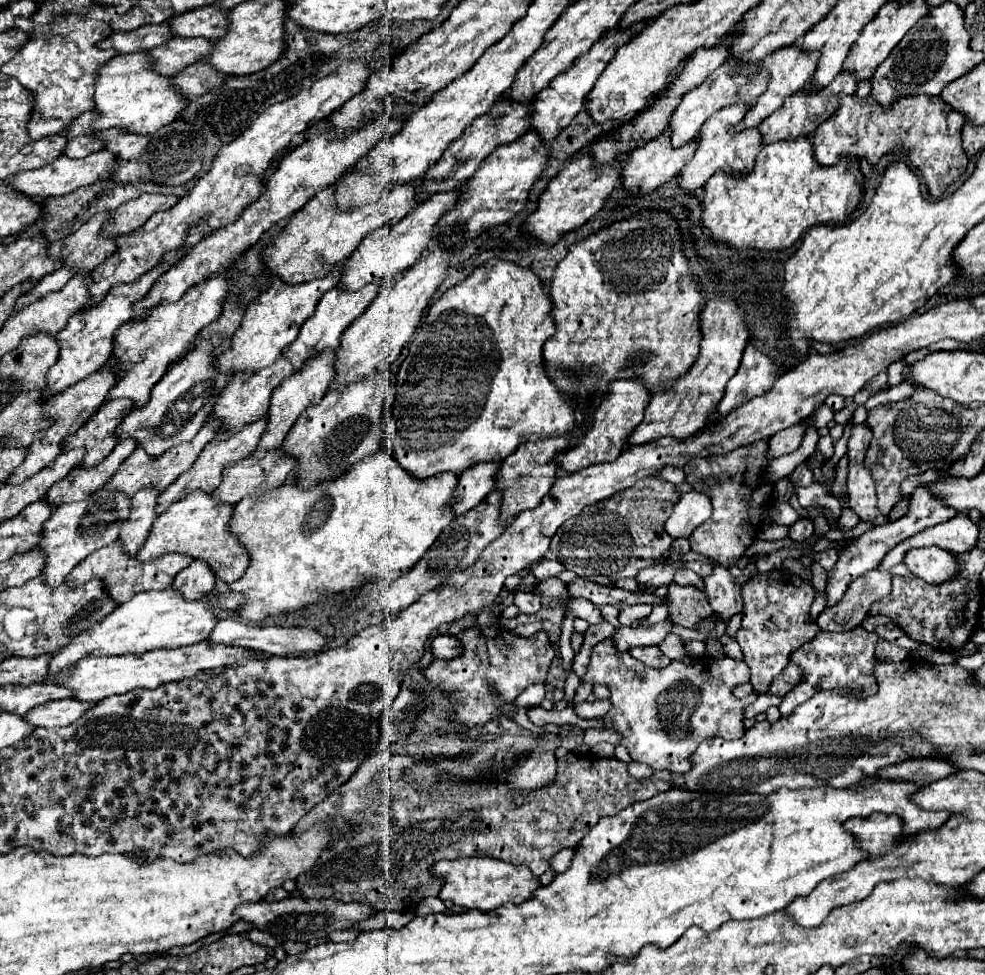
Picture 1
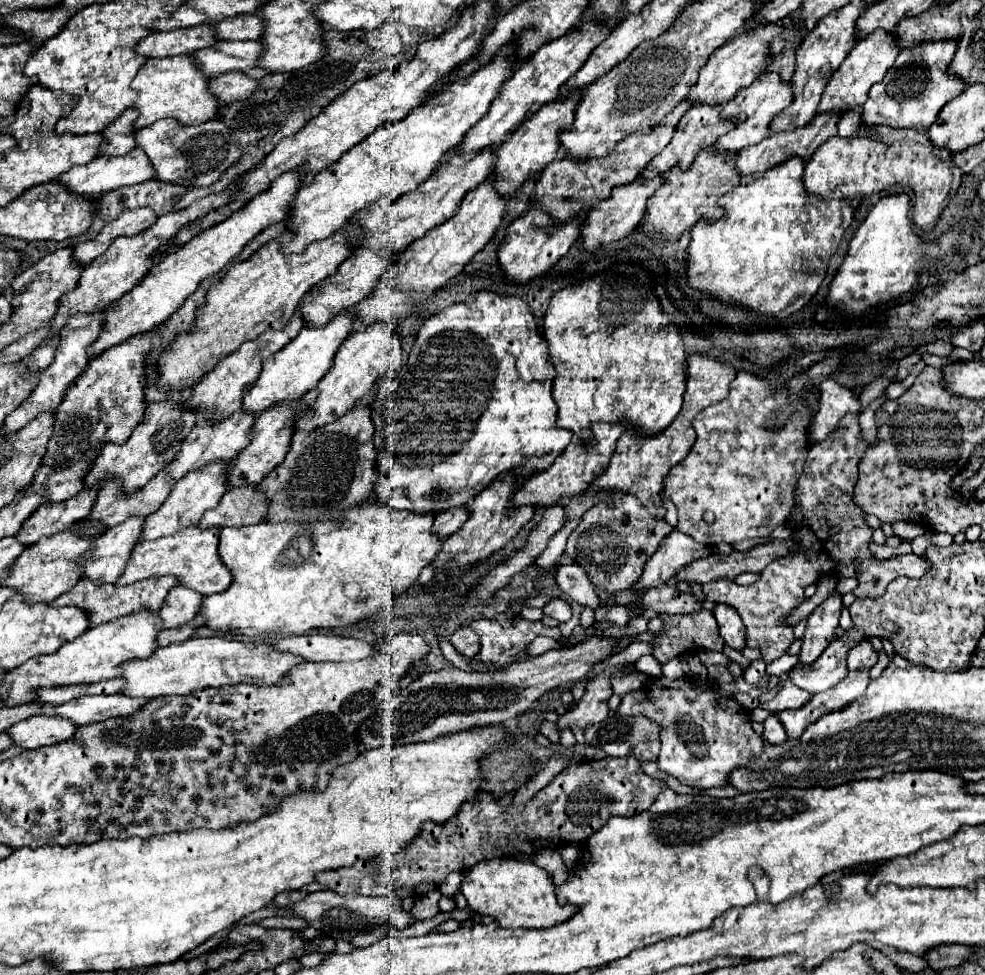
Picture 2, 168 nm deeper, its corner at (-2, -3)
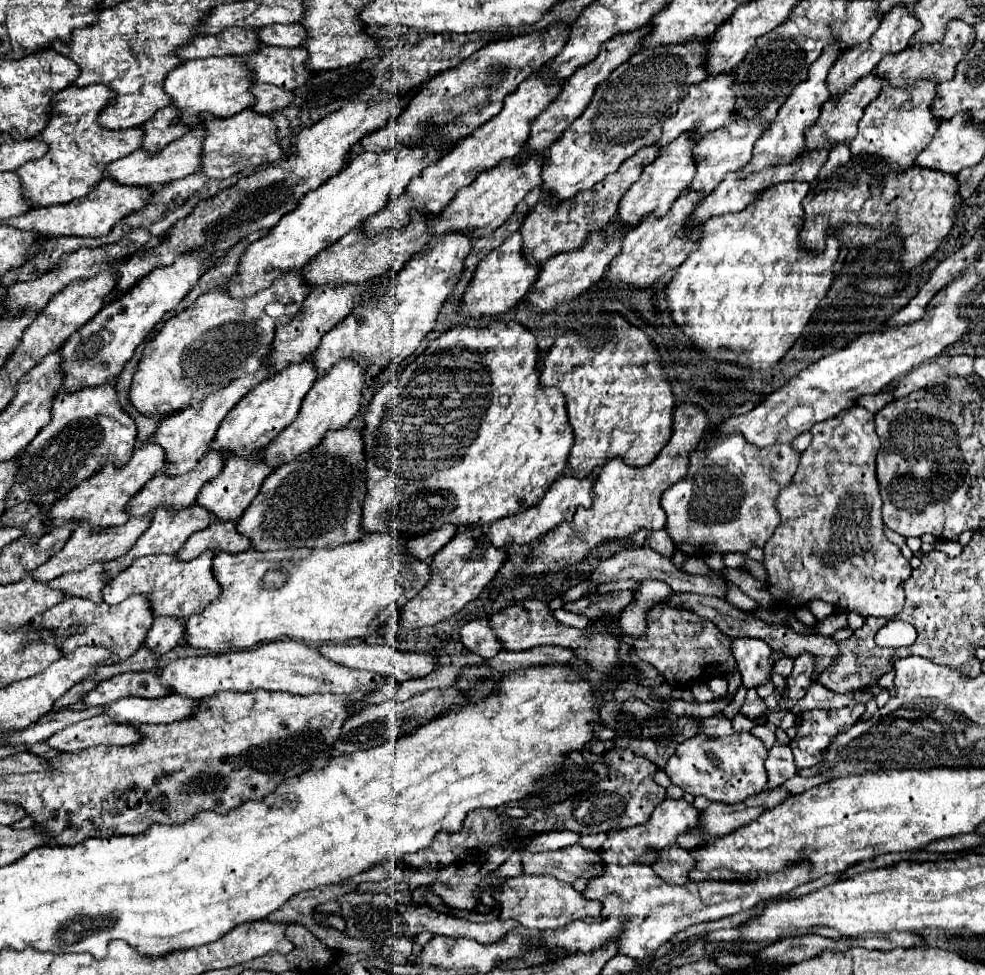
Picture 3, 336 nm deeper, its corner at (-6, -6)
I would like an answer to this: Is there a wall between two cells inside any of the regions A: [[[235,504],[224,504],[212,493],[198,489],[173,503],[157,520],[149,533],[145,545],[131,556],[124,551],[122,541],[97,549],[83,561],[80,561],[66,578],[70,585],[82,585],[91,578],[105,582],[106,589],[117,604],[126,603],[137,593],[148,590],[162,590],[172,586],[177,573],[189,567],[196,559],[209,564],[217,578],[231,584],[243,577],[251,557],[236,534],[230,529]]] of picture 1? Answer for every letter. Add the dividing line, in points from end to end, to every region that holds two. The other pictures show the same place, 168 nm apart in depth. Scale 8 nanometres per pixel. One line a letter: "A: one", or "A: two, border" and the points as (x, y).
A: two, border (136, 556), (140, 560), (149, 560), (164, 552), (181, 552), (193, 559)

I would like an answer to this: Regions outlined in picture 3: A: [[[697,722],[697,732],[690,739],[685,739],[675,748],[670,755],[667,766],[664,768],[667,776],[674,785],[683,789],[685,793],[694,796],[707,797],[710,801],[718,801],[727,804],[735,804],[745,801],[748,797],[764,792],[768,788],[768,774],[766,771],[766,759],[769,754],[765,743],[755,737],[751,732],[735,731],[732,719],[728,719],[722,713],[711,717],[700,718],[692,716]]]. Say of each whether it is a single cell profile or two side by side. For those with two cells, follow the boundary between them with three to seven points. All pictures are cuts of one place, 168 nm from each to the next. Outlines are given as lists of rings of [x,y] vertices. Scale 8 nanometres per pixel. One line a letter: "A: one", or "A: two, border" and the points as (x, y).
A: one

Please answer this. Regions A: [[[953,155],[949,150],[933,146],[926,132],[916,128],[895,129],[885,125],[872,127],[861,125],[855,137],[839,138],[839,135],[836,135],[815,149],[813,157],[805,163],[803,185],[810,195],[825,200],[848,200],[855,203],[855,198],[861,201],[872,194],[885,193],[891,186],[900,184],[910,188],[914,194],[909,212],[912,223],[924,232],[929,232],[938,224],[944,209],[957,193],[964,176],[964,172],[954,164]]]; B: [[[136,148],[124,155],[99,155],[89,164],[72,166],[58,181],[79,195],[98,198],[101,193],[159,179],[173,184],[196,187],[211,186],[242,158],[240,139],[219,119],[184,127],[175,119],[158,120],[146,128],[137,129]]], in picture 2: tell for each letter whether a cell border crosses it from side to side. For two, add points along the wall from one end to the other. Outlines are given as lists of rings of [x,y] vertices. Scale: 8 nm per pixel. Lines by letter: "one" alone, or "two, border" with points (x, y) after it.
A: one
B: two, border (136, 147), (139, 147), (146, 154), (155, 170), (156, 178)

